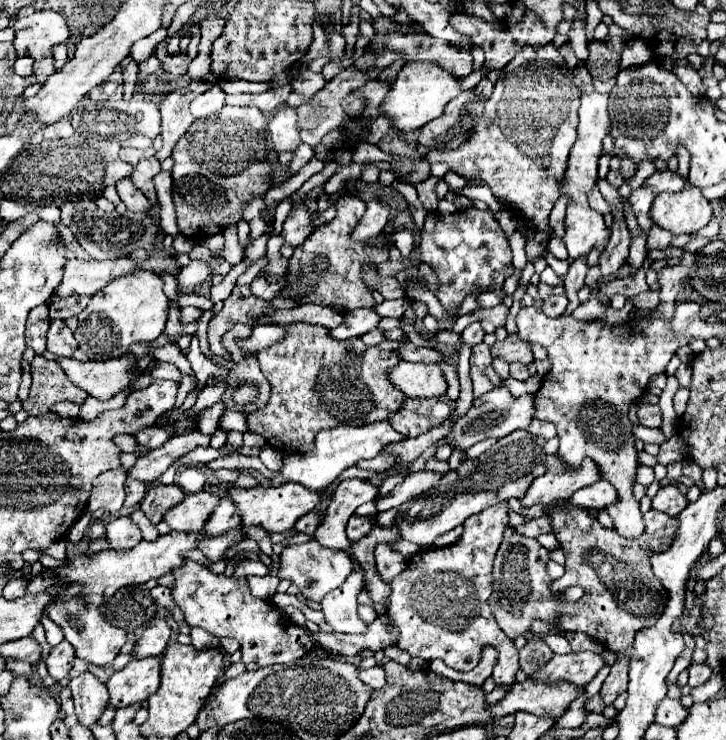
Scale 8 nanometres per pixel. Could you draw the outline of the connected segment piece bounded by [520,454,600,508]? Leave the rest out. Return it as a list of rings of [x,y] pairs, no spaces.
[[[546,456],[544,460],[544,468],[546,472],[542,476],[538,476],[530,488],[526,490],[526,494],[520,498],[520,504],[526,506],[534,506],[534,504],[554,504],[560,500],[568,500],[578,488],[584,488],[586,484],[594,484],[598,482],[598,470],[594,468],[594,464],[590,464],[590,460],[582,462],[582,468],[574,470],[574,472],[566,472],[562,468],[562,462],[558,460],[558,456]]]

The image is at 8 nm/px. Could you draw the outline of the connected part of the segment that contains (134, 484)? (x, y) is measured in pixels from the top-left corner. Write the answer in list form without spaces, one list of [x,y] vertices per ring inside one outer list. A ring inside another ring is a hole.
[[[126,480],[126,500],[124,500],[124,506],[126,506],[126,508],[132,508],[132,506],[140,504],[140,500],[144,498],[144,494],[146,494],[144,482]]]

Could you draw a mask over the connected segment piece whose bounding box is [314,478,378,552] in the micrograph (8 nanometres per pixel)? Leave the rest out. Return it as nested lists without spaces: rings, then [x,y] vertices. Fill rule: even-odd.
[[[352,478],[352,480],[340,482],[332,496],[330,506],[326,508],[320,528],[316,528],[316,532],[314,532],[314,538],[320,544],[324,544],[326,548],[342,548],[344,552],[348,552],[350,542],[344,532],[346,522],[360,504],[370,502],[376,496],[378,496],[378,488],[370,486],[364,480]]]

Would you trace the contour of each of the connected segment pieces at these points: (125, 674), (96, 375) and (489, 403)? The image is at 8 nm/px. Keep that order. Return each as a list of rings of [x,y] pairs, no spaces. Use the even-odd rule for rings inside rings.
[[[160,656],[154,660],[132,660],[122,670],[114,672],[106,682],[110,692],[108,710],[126,708],[148,700],[160,686]]]
[[[132,354],[104,362],[78,362],[74,358],[60,358],[58,364],[68,374],[72,384],[98,400],[110,400],[114,394],[128,388],[134,378],[142,376],[142,370],[138,370],[138,360]]]
[[[498,386],[486,394],[482,394],[480,398],[476,398],[470,406],[470,410],[456,418],[450,426],[450,434],[440,438],[434,446],[440,448],[440,446],[450,446],[450,448],[460,448],[460,450],[468,450],[470,446],[474,446],[476,442],[480,440],[486,440],[486,438],[504,438],[508,436],[510,432],[514,430],[520,430],[520,428],[526,428],[532,420],[532,414],[534,414],[534,394],[524,394],[524,396],[518,396],[514,398],[504,386]]]

